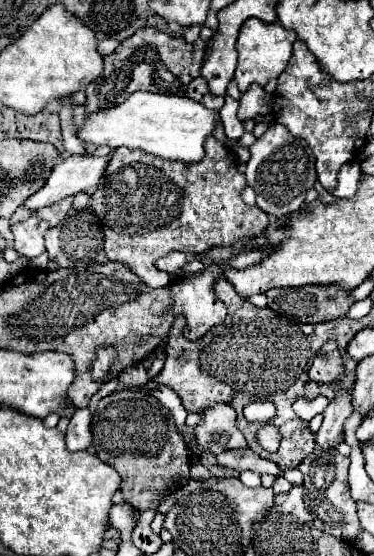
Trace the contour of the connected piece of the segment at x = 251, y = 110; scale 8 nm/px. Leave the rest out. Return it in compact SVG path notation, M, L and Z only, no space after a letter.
M254 84L248 86L248 90L240 96L240 108L238 108L238 118L244 122L248 118L254 118L258 114L266 116L272 112L272 96L264 92L262 86Z

